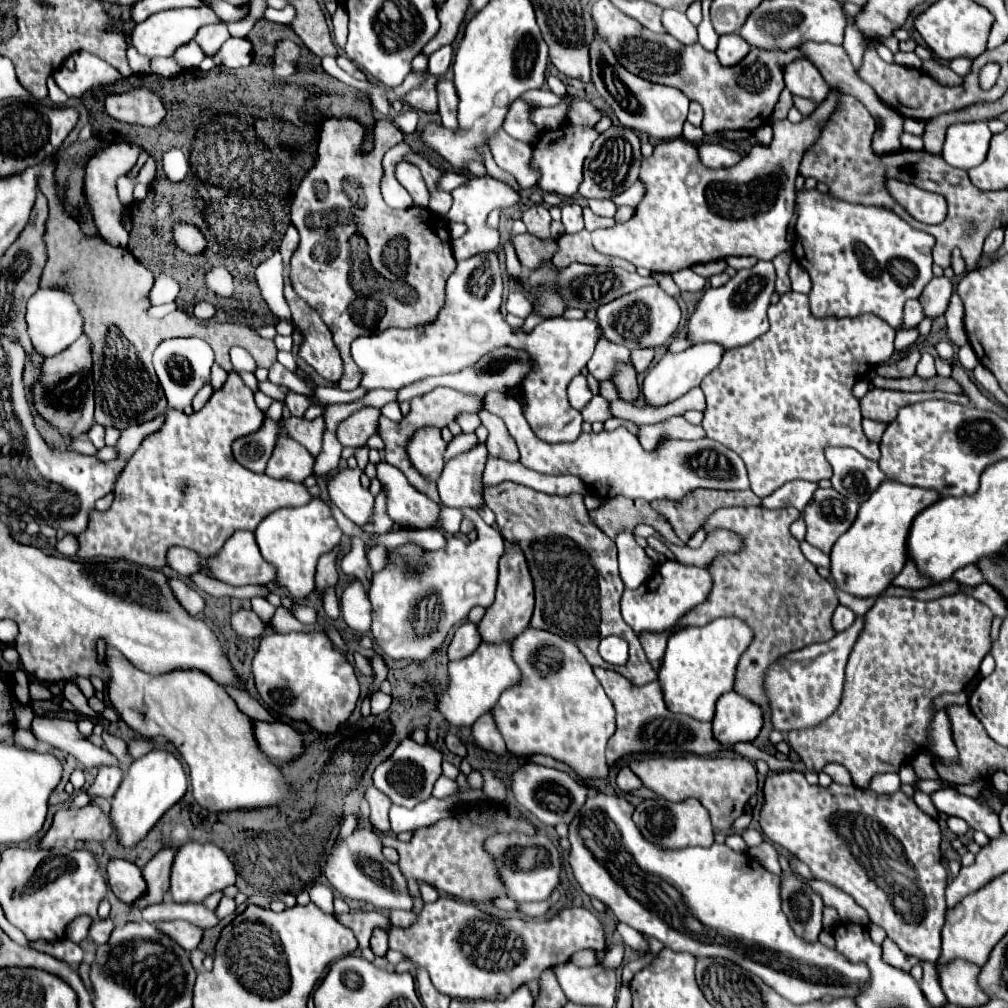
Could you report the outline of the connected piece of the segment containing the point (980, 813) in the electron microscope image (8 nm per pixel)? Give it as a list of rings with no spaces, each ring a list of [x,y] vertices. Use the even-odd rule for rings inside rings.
[[[939,789],[931,793],[931,801],[941,813],[965,819],[971,829],[983,831],[991,839],[999,839],[1003,835],[998,814],[987,803],[981,803],[979,799],[961,795],[955,789]]]

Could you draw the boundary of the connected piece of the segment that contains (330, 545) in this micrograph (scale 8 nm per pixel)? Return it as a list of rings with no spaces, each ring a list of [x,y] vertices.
[[[313,499],[305,507],[277,509],[267,515],[257,525],[255,539],[261,555],[277,567],[277,585],[287,587],[293,597],[305,597],[315,589],[315,567],[319,557],[339,545],[341,529],[331,509],[321,499]]]

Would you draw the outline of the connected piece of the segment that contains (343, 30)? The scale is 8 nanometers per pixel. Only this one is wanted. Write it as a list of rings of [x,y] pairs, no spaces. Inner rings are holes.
[[[339,5],[331,19],[333,19],[333,35],[335,35],[335,43],[337,43],[339,47],[345,47],[345,39],[347,39],[347,15],[345,15],[345,7]]]

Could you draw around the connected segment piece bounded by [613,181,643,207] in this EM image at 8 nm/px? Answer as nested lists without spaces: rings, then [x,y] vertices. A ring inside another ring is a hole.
[[[637,181],[633,187],[629,187],[627,191],[623,191],[621,195],[617,195],[617,197],[613,199],[613,203],[615,203],[615,205],[631,205],[631,207],[635,207],[641,197],[643,197],[643,187],[641,187],[641,183]]]

